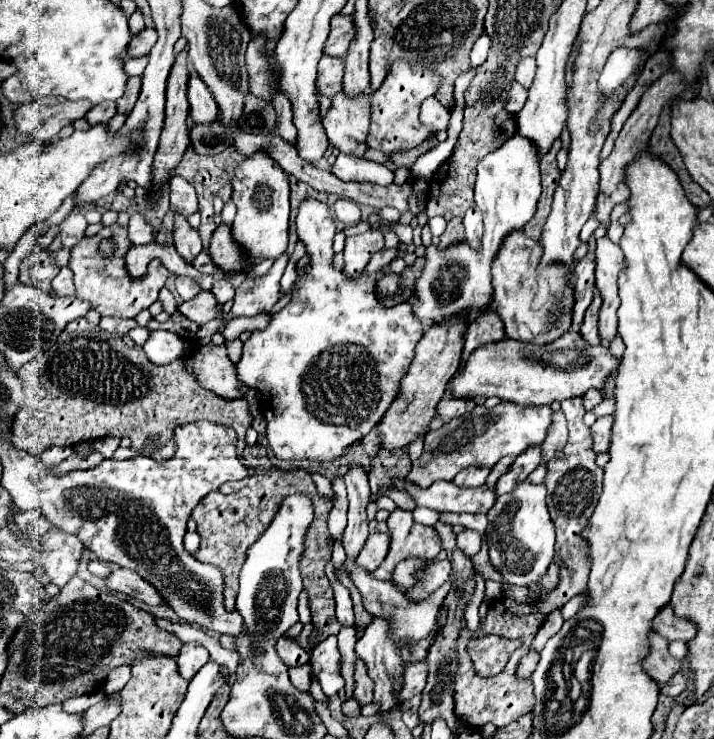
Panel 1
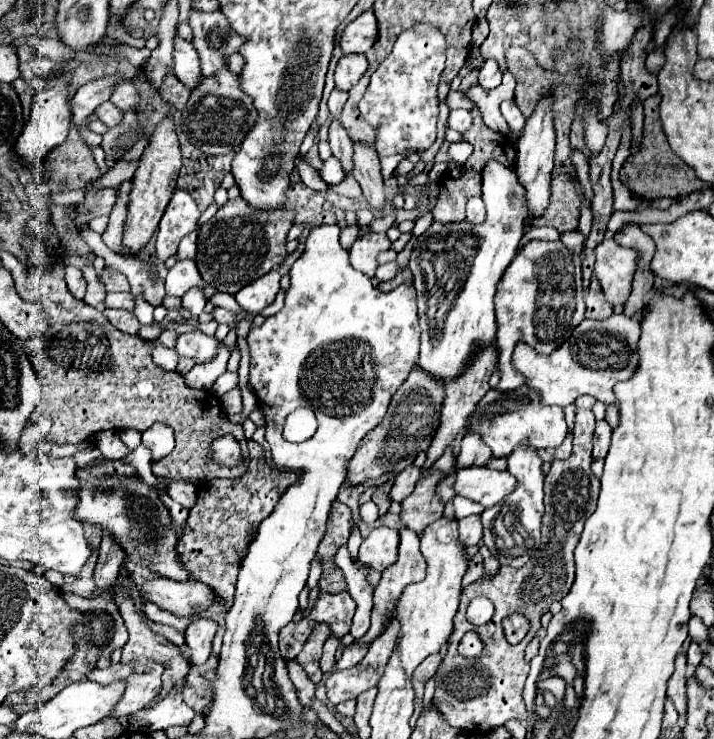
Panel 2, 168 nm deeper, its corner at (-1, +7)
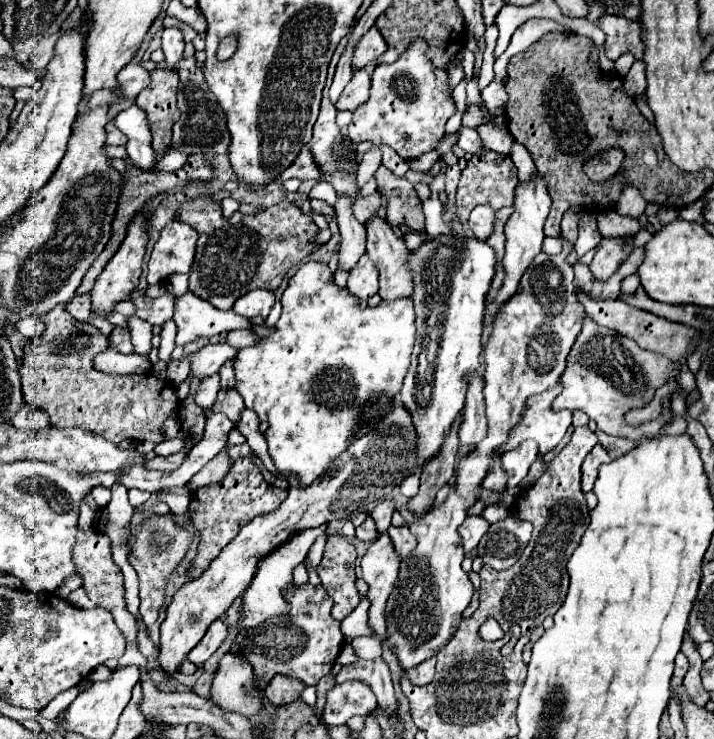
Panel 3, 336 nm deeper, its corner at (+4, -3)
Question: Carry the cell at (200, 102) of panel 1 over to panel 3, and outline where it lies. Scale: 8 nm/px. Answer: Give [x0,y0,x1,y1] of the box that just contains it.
[162,28,184,70]

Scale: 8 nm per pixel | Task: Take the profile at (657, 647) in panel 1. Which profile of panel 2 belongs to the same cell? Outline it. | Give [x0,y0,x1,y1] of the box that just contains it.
[667,654,687,716]

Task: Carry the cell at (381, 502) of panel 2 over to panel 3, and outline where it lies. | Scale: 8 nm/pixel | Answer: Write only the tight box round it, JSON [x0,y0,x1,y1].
[356,514,378,540]

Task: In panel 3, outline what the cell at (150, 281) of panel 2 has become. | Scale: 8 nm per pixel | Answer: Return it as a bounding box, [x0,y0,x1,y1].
[132,294,174,324]

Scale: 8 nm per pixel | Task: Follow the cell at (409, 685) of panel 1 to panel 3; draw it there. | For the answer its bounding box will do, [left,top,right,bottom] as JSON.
[408,658,436,686]

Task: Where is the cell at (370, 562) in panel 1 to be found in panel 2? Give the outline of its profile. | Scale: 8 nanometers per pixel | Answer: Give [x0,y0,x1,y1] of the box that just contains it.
[359,526,399,572]

